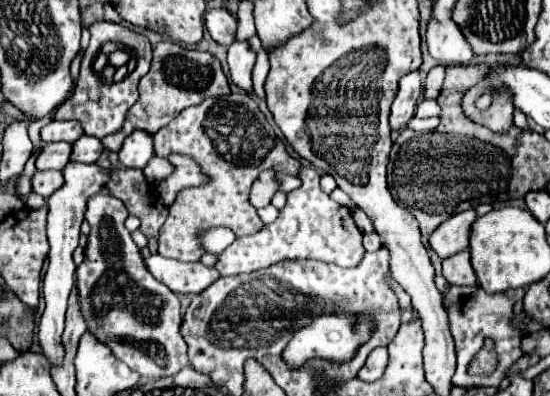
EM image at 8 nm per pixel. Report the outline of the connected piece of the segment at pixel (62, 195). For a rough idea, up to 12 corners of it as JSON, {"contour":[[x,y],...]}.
{"contour":[[70,162],[48,198],[46,308],[38,340],[62,366],[64,314],[74,284],[86,202],[110,170]]}

